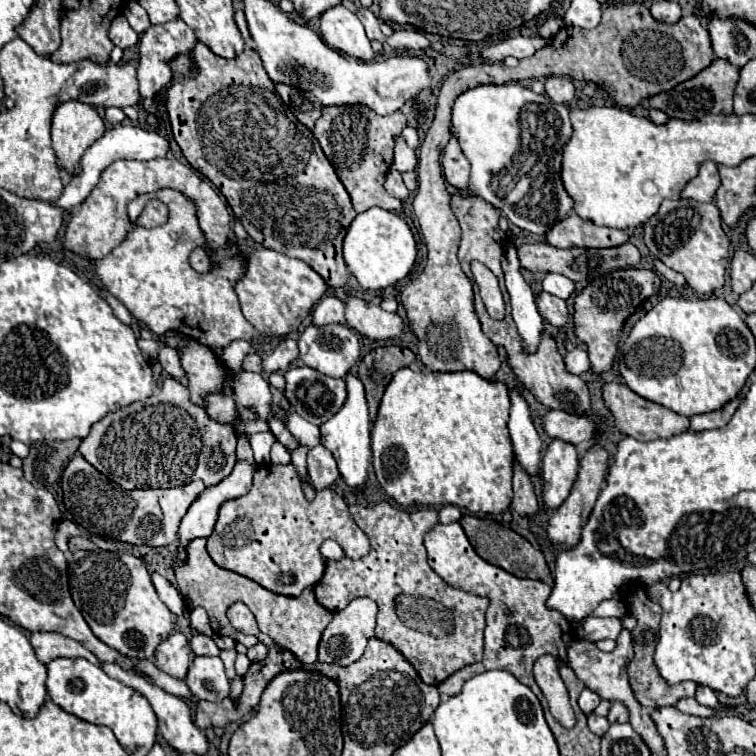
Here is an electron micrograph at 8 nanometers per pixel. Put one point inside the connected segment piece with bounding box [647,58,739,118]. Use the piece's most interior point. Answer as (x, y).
(711, 92)

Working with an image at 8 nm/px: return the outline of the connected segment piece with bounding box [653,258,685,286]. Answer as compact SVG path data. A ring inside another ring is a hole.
M653 258L653 264L655 264L657 274L665 276L669 282L673 282L673 284L677 284L677 286L685 286L685 278L683 278L679 272L675 272L675 270L667 268L667 266L665 266L661 260L655 260L655 258Z

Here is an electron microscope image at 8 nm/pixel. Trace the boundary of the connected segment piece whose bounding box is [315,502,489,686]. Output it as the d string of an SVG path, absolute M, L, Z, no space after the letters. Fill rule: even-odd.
M379 502L375 506L349 506L349 514L353 516L355 524L367 534L371 542L371 552L361 560L325 560L325 574L315 584L315 598L321 606L331 612L343 610L351 600L359 596L367 596L377 602L377 628L375 638L389 642L395 646L407 662L417 670L423 682L427 684L441 684L453 672L475 664L483 658L483 630L485 630L485 612L489 606L489 598L475 596L471 592L457 590L449 586L427 562L427 552L423 546L425 534L439 524L439 516L435 508L419 508L419 510L401 510L391 506L389 502ZM399 596L423 596L429 600L397 600Z

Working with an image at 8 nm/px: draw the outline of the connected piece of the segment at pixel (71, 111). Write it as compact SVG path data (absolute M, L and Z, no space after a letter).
M63 102L57 106L57 110L53 114L51 134L53 134L53 150L57 156L57 168L65 180L79 174L79 170L81 170L79 162L81 162L83 152L95 140L99 140L103 136L103 132L105 132L105 124L93 106L87 106L81 102Z

